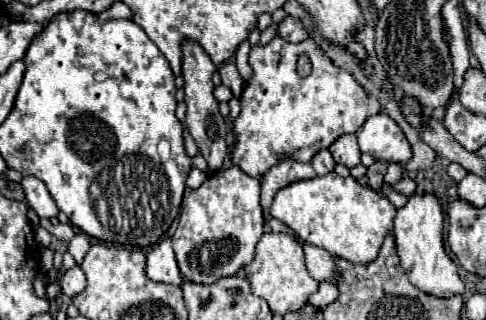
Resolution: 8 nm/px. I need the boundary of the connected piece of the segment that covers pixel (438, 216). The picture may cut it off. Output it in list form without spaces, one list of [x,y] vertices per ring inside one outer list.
[[[413,193],[405,207],[401,207],[395,215],[395,245],[397,255],[401,259],[401,267],[407,273],[409,281],[419,287],[421,291],[437,297],[451,297],[461,295],[465,291],[463,281],[459,279],[457,265],[451,261],[451,257],[445,253],[443,247],[443,207],[441,199],[435,193]]]

